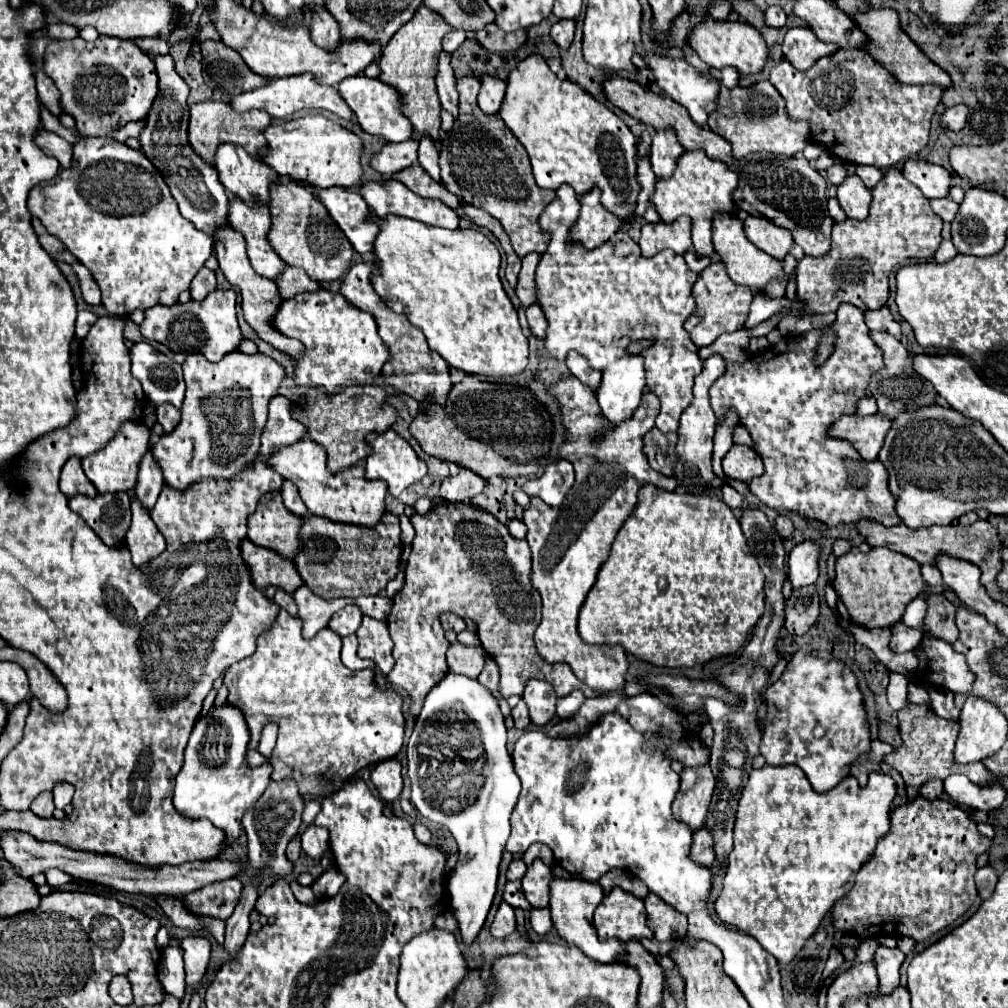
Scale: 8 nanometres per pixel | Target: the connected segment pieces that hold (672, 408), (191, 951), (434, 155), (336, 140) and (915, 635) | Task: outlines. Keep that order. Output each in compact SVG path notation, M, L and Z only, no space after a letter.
M560 186L556 190L556 198L546 206L544 214L540 216L540 226L548 230L550 244L548 250L542 254L538 272L536 272L536 284L540 290L540 306L548 320L548 334L546 334L546 348L552 358L564 362L566 354L570 350L580 352L588 358L590 366L596 370L602 370L608 362L614 362L616 358L630 356L626 352L630 342L642 340L642 338L654 338L654 346L644 350L644 364L646 364L646 384L648 388L660 398L662 408L656 418L656 428L660 432L676 432L678 420L684 408L692 402L692 386L694 376L702 370L702 360L698 358L696 344L688 338L688 332L684 330L686 318L696 310L696 302L692 298L692 286L698 278L696 272L692 272L684 256L662 250L654 258L644 258L640 254L638 244L626 234L616 232L612 240L602 244L600 248L588 252L580 244L568 244L568 230L576 222L580 214L580 202L576 192L570 186Z
M194 936L184 938L182 954L186 966L186 984L188 986L200 984L210 960L210 942L206 938L194 938Z
M420 138L420 154L418 154L420 166L436 180L440 182L440 168L438 168L438 142L426 142L426 138Z
M320 114L294 118L288 122L274 122L264 132L268 144L258 154L260 158L272 166L280 176L290 176L296 182L304 182L314 188L352 188L362 178L360 166L360 138L342 128L340 124L326 120Z
M898 622L891 627L892 636L889 647L893 652L913 651L923 638L923 631Z

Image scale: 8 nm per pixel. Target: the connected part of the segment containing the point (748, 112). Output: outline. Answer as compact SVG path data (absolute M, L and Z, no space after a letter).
M760 82L752 88L722 88L716 114L708 118L708 126L712 132L730 142L734 158L744 158L750 152L794 156L810 144L808 126L804 126L804 122L788 122L788 116L784 114L784 100L770 82Z

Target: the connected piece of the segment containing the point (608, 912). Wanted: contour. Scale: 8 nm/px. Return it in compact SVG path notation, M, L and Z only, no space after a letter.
M612 888L612 892L600 902L594 914L594 926L600 940L654 938L654 932L646 924L644 902L620 888Z

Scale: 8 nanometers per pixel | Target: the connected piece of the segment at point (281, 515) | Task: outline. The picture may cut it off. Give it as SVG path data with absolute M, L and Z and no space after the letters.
M268 492L260 498L256 512L248 518L248 538L256 546L278 552L282 558L292 558L292 554L296 554L296 550L298 550L298 530L300 530L302 522L304 522L304 518L294 516L284 508L280 492Z

